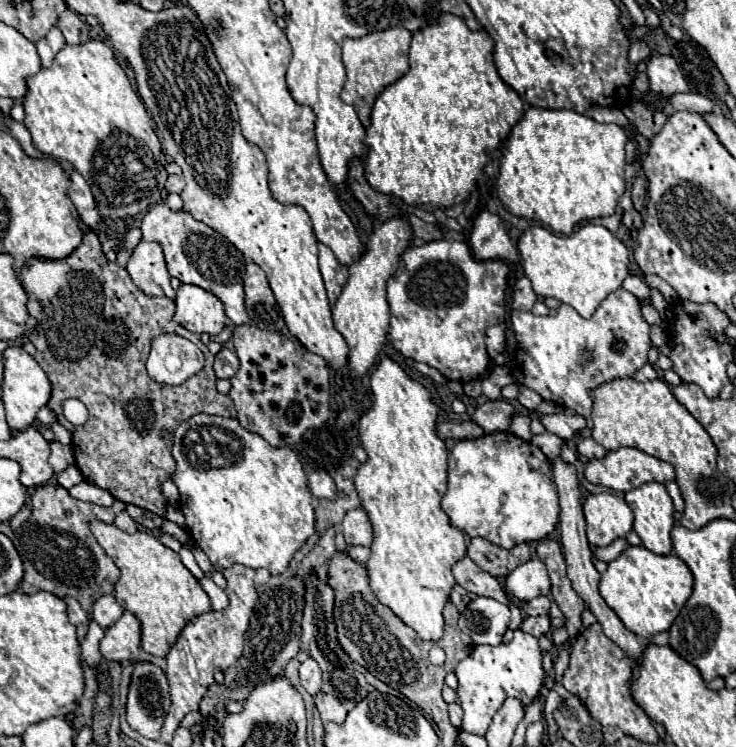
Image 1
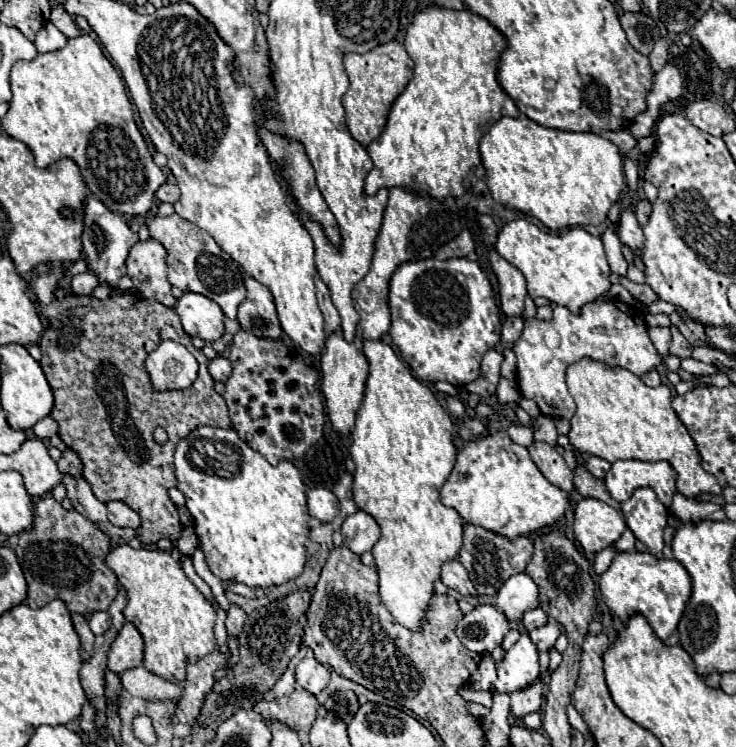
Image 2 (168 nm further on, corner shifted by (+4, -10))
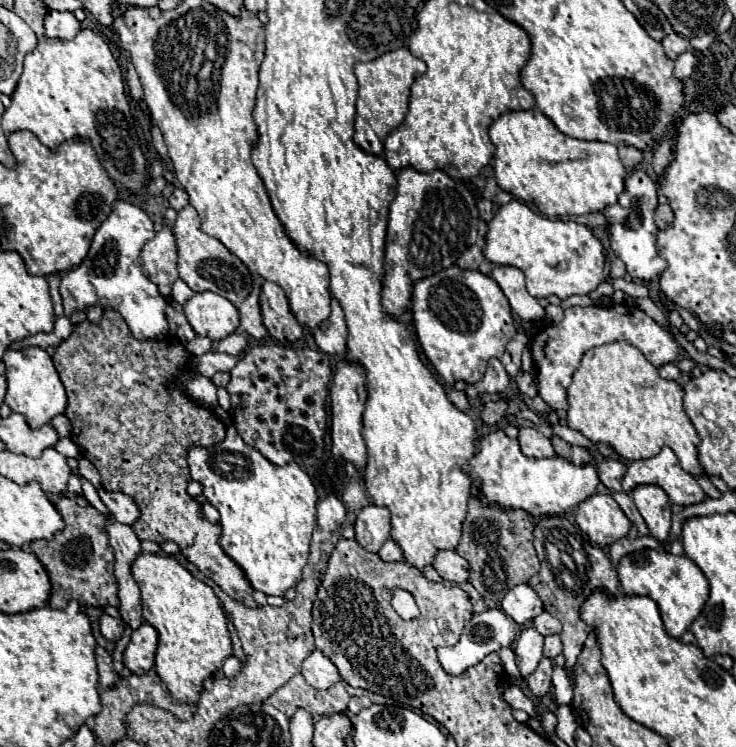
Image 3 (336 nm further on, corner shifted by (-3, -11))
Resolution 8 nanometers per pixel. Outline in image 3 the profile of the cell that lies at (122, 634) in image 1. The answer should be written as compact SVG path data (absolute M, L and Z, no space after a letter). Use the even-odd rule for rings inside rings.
M142 622L142 626L134 630L126 646L124 666L134 674L146 674L154 666L156 646L158 646L158 632L148 622Z

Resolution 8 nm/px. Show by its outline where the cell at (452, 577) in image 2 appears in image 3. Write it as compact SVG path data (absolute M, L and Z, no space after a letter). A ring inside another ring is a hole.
M438 550L438 554L434 556L432 566L438 570L438 574L446 580L446 582L454 582L454 584L462 584L468 580L468 570L470 566L466 564L466 560L462 556L458 556L454 550Z

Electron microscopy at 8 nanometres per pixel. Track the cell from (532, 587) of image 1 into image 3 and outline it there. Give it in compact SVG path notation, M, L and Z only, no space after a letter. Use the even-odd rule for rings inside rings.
M528 584L514 586L502 600L502 612L514 618L520 626L530 624L538 614L542 614L542 610L538 594Z

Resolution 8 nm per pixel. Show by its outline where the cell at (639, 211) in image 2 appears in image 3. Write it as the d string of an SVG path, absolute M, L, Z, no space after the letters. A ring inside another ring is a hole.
M660 204L658 208L656 208L656 224L660 226L660 228L668 228L670 224L672 224L672 220L674 220L674 214L672 214L672 208L668 206L668 204Z

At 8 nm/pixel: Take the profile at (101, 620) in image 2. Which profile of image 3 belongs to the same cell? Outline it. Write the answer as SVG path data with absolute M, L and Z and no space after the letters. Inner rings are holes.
M102 614L100 618L100 632L106 640L110 642L118 642L122 638L122 632L124 632L124 622L118 620L118 618L112 618L108 614Z

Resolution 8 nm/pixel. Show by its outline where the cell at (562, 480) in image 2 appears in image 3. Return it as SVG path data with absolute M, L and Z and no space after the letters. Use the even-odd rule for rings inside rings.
M530 426L518 428L518 444L526 456L534 456L534 458L556 456L550 438L546 438L542 432L538 432L536 428L530 428Z

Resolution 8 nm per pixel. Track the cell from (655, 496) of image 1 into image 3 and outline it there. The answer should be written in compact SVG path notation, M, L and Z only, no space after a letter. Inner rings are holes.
M642 484L630 492L636 508L646 520L650 532L658 540L666 540L670 532L670 504L666 492L656 484Z

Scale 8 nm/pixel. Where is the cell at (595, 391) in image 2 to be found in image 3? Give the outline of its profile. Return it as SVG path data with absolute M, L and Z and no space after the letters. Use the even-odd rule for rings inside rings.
M610 342L590 348L568 386L568 428L582 432L592 442L610 444L626 460L652 458L662 446L674 450L680 466L690 474L704 474L698 462L700 436L682 406L684 390L674 380L664 380L658 368L630 342Z

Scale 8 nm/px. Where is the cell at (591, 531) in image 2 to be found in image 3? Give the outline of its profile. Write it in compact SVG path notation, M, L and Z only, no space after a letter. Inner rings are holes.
M594 494L578 504L576 524L588 534L590 542L606 548L624 538L630 530L630 520L608 494Z

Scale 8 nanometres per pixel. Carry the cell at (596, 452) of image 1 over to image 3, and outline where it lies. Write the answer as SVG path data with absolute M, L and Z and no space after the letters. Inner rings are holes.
M608 458L604 462L598 464L598 472L600 472L600 482L612 490L612 492L622 492L622 478L626 474L626 466L614 458Z

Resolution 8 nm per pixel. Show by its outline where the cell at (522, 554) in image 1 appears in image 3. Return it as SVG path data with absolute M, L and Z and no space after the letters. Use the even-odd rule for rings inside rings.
M478 494L470 496L456 552L468 560L468 582L482 594L484 600L502 600L516 584L528 582L538 572L540 562L532 544L532 530L532 516L524 510L506 510L498 504L484 506Z

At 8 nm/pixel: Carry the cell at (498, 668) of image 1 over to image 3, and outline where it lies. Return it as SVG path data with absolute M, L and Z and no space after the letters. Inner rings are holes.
M524 628L518 636L518 646L516 646L516 662L522 672L522 676L530 676L538 662L542 660L542 646L544 646L544 636L538 634L534 628Z

